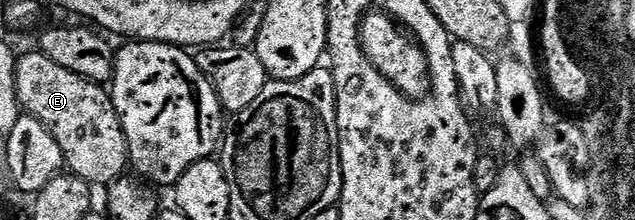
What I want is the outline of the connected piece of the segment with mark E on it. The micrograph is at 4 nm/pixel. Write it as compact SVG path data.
M32 49L16 62L16 100L27 114L33 115L58 141L67 170L89 185L109 185L129 170L128 146L112 96L101 84L54 65L50 57Z

